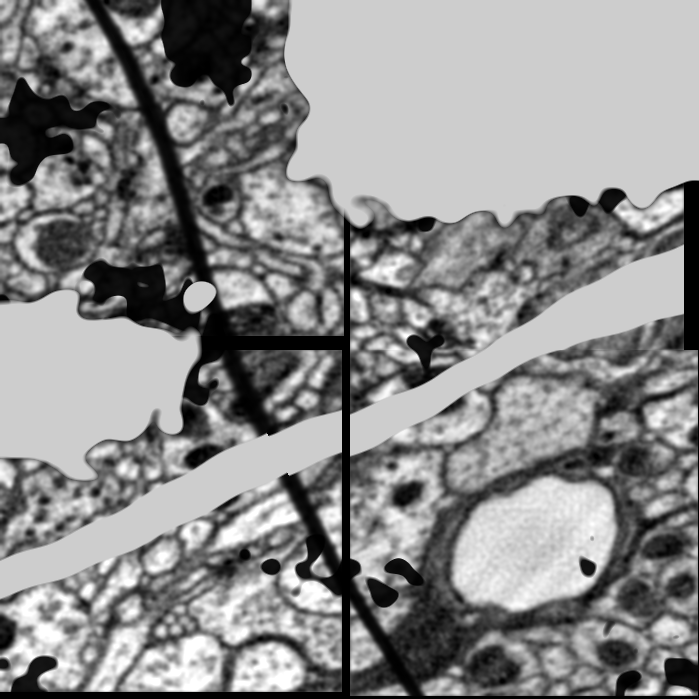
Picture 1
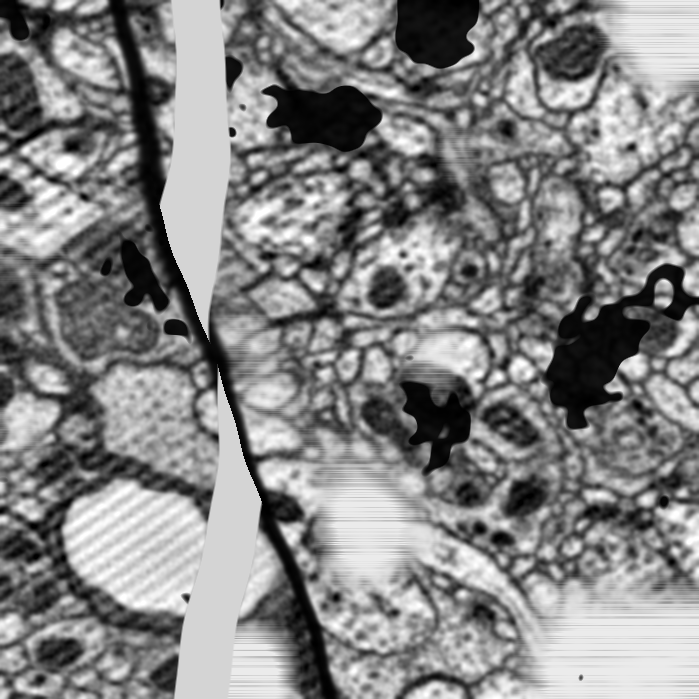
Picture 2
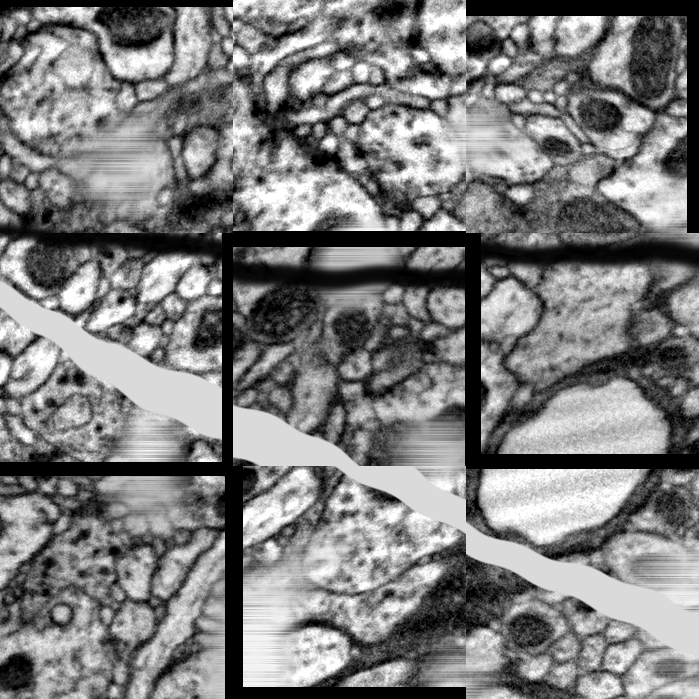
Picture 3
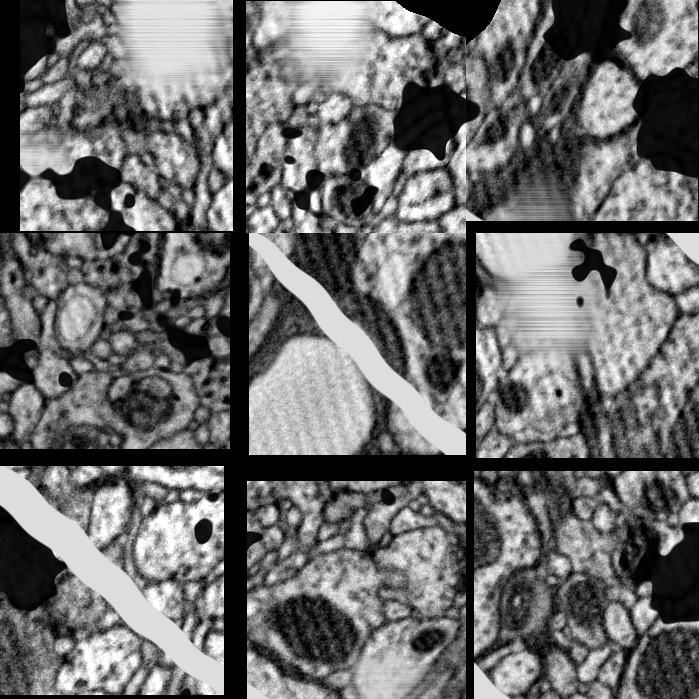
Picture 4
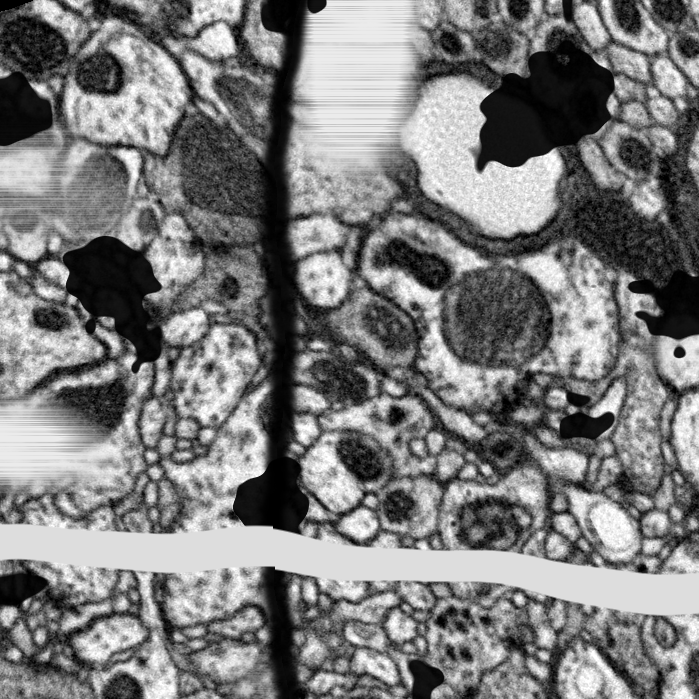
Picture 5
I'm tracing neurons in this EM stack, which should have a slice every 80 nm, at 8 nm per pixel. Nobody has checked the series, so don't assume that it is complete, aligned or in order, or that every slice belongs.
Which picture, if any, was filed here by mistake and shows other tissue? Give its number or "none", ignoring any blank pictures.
none

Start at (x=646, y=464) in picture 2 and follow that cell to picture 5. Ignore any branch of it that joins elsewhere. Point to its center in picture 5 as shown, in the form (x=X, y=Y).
(x=467, y=638)

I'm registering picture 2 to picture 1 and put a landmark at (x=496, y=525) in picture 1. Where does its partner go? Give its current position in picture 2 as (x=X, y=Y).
(x=180, y=529)

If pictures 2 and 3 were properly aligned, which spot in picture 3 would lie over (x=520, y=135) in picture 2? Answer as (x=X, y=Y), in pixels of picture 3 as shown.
(x=193, y=103)

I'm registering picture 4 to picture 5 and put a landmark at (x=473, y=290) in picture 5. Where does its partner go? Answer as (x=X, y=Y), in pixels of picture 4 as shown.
(x=443, y=330)

